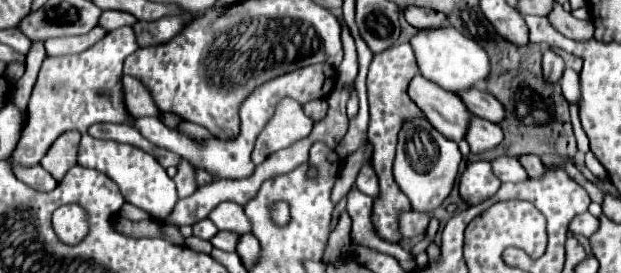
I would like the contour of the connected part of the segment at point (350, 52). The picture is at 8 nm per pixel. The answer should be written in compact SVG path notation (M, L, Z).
M340 19L342 23L342 45L344 45L344 61L340 63L338 69L338 83L340 85L348 85L354 83L356 73L358 73L358 59L356 59L356 47L354 47L354 37L350 33L350 29L346 27L346 23Z

